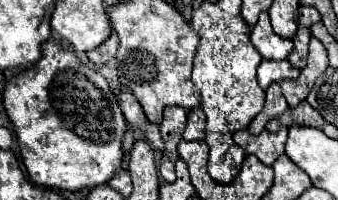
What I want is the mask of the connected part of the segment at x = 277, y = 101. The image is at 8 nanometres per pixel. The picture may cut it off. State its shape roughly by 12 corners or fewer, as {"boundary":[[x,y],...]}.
{"boundary":[[279,84],[265,90],[265,106],[249,124],[251,134],[265,130],[265,124],[287,110]]}

